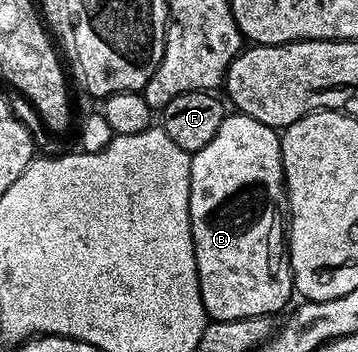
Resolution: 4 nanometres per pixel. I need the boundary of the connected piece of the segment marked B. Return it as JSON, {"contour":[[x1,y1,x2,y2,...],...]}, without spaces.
{"contour":[[242,114,224,115,217,134,191,156,189,218,201,302,211,320,274,317,293,297,291,257,285,243,287,186,283,178,280,133]]}

